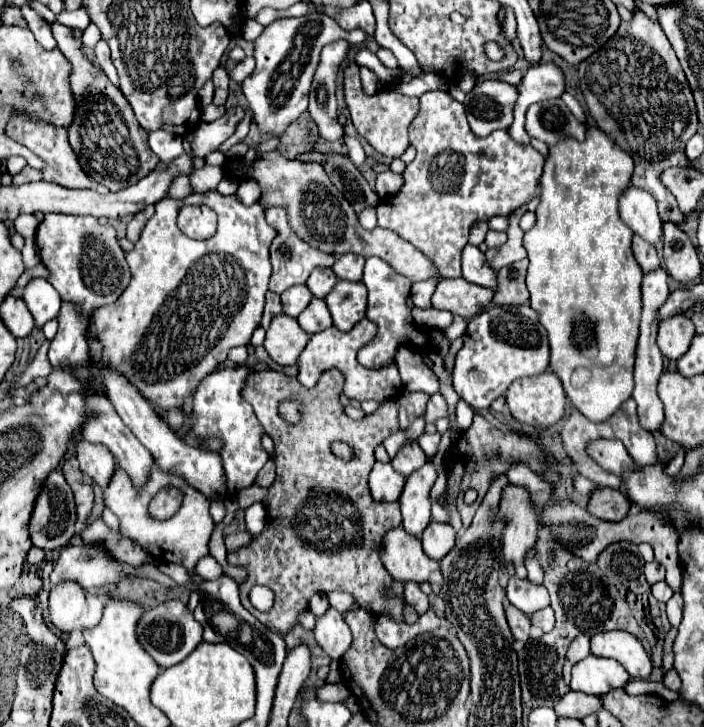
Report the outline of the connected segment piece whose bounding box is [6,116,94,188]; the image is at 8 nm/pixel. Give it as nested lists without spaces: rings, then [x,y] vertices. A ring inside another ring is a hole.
[[[14,116],[8,122],[8,126],[6,126],[6,136],[12,138],[12,140],[16,140],[16,142],[20,142],[26,148],[30,148],[36,156],[44,158],[44,162],[48,164],[42,172],[30,168],[30,170],[24,170],[22,174],[12,176],[14,184],[26,184],[26,182],[34,182],[34,180],[44,180],[44,182],[60,184],[64,188],[92,188],[94,186],[92,178],[82,170],[82,166],[76,160],[74,150],[68,144],[66,128],[54,128],[50,124],[34,124],[34,122],[28,122],[26,116]]]

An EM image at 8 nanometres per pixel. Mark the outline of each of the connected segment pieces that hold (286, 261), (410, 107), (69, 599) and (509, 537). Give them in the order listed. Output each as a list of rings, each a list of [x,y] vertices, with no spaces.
[[[266,208],[266,222],[276,230],[276,238],[272,240],[270,246],[270,262],[272,262],[272,278],[270,278],[270,290],[276,294],[282,294],[286,288],[294,286],[294,284],[306,284],[310,272],[318,266],[326,266],[330,268],[336,258],[332,258],[332,254],[326,254],[318,248],[312,248],[308,242],[304,242],[302,238],[296,236],[296,232],[290,228],[288,224],[288,216],[284,208]]]
[[[350,62],[344,68],[344,94],[346,94],[346,104],[348,104],[348,110],[350,110],[350,116],[352,116],[356,130],[380,154],[384,154],[388,158],[398,158],[410,146],[408,128],[418,112],[418,98],[410,98],[410,96],[402,96],[402,94],[388,94],[388,92],[394,92],[388,88],[382,88],[378,92],[382,92],[382,94],[374,94],[374,96],[364,94],[356,62]]]
[[[60,582],[50,590],[50,620],[62,632],[72,632],[74,628],[84,630],[84,628],[96,626],[102,618],[102,608],[104,608],[104,598],[84,590],[76,582]]]
[[[510,484],[508,490],[504,490],[502,510],[504,516],[508,518],[508,530],[504,532],[504,546],[502,546],[504,560],[514,566],[518,578],[526,578],[524,558],[526,552],[534,548],[538,532],[538,518],[536,510],[532,510],[530,492],[526,488]]]

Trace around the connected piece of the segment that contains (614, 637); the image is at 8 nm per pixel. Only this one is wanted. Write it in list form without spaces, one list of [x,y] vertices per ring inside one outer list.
[[[612,630],[592,636],[592,654],[620,662],[632,678],[646,680],[652,672],[652,662],[644,646],[630,632]]]

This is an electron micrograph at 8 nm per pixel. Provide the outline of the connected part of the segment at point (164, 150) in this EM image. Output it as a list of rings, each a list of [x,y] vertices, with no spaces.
[[[152,130],[148,132],[148,142],[150,148],[156,156],[162,158],[162,162],[170,162],[172,158],[176,158],[176,154],[182,154],[182,138],[180,136],[172,136],[168,132],[162,130]]]

